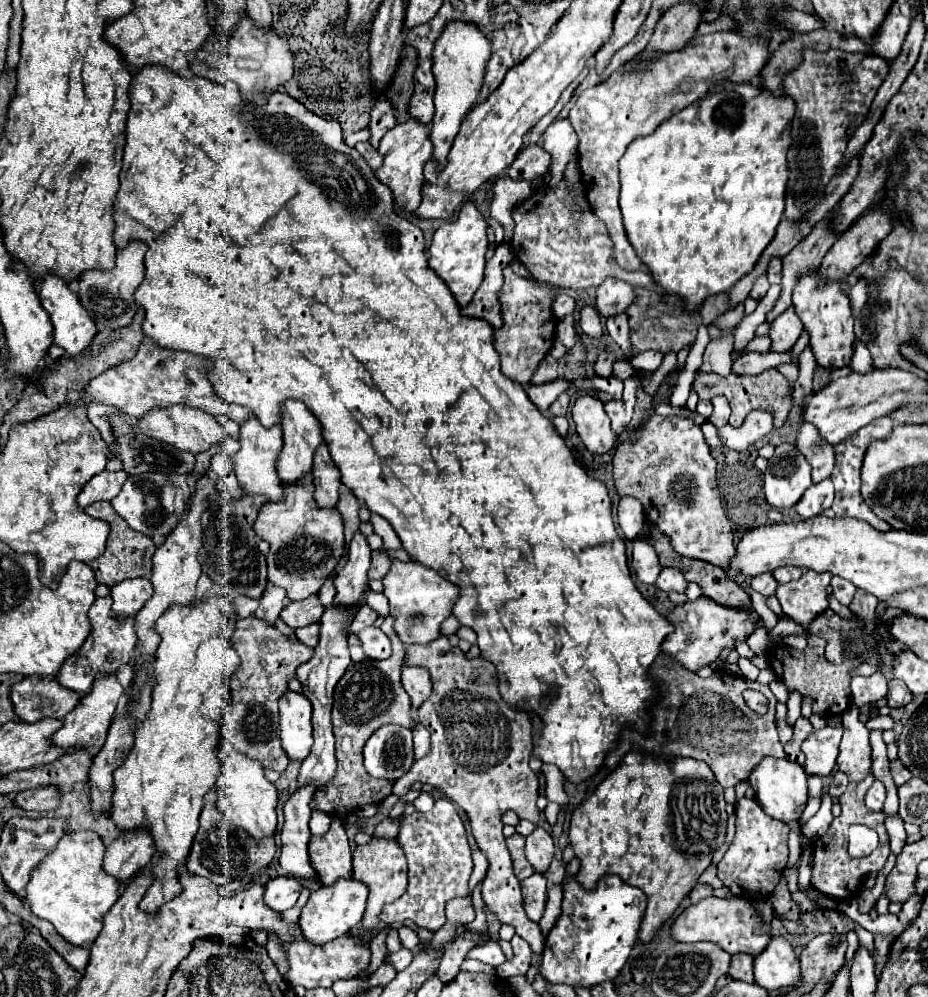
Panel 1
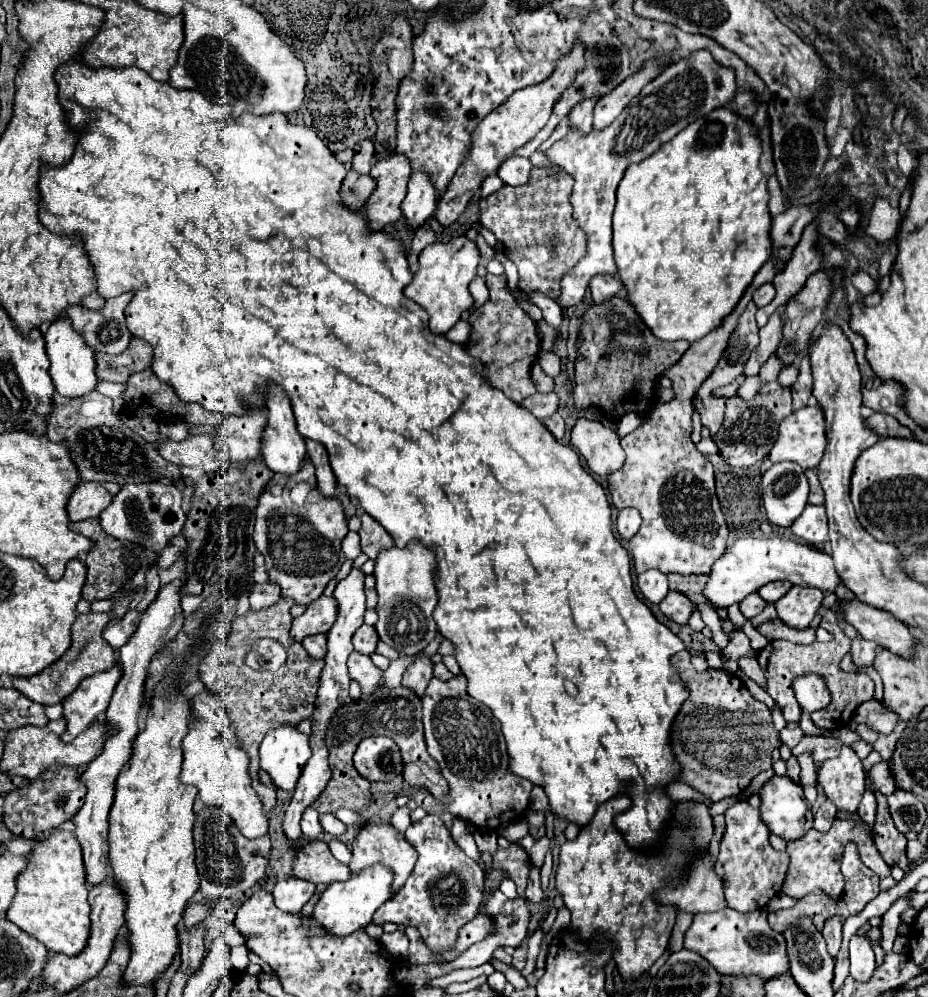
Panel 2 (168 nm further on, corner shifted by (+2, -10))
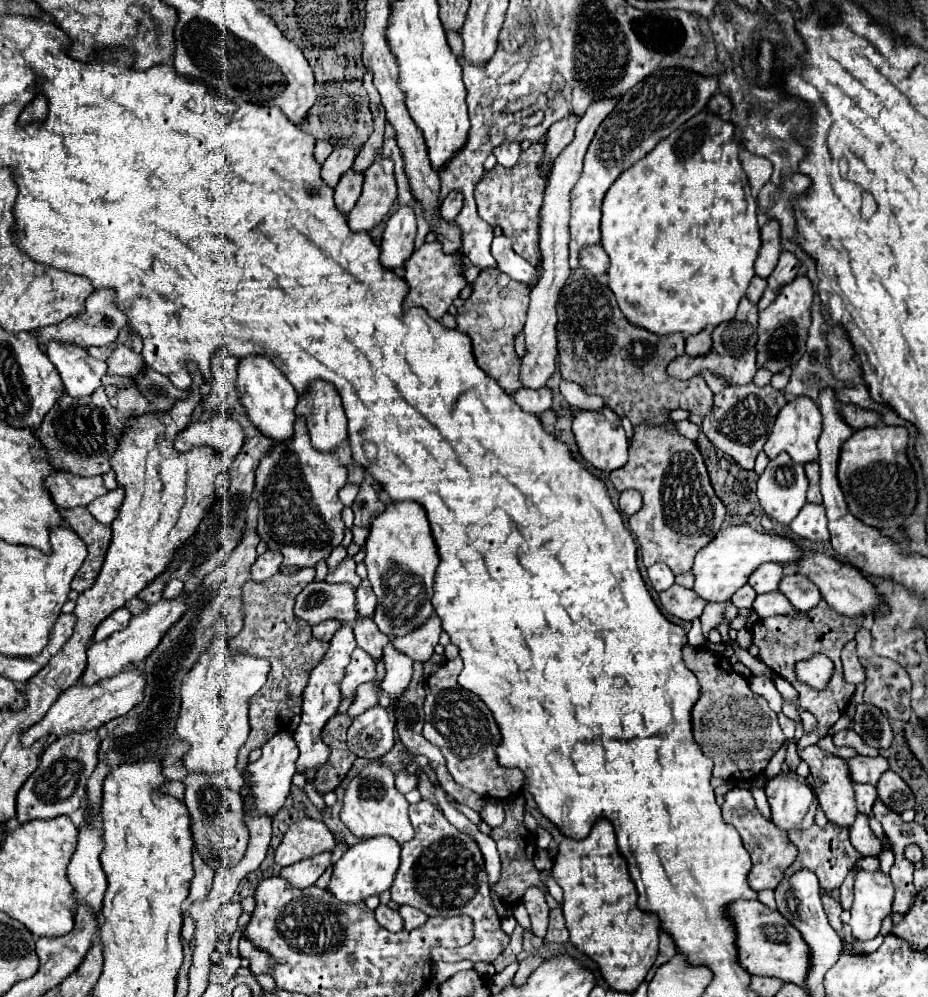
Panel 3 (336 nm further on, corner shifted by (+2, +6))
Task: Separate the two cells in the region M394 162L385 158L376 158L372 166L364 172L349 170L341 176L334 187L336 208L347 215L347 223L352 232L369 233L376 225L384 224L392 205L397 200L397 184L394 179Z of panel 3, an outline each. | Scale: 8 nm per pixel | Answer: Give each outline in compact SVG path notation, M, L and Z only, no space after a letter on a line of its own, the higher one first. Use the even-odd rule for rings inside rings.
M376 158L372 166L363 173L363 189L352 211L347 215L347 223L352 232L369 233L376 225L384 224L392 205L397 200L397 184L394 179L394 162L385 158Z
M351 169L341 176L338 185L334 187L333 197L336 208L340 209L342 214L348 215L356 205L362 193L363 180L363 173Z

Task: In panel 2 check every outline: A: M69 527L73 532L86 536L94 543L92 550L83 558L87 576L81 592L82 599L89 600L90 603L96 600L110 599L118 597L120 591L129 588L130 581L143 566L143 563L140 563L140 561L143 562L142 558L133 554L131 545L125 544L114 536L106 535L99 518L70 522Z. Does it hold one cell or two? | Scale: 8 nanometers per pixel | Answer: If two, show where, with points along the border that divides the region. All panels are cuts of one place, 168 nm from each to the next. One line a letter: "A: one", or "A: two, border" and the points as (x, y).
A: one

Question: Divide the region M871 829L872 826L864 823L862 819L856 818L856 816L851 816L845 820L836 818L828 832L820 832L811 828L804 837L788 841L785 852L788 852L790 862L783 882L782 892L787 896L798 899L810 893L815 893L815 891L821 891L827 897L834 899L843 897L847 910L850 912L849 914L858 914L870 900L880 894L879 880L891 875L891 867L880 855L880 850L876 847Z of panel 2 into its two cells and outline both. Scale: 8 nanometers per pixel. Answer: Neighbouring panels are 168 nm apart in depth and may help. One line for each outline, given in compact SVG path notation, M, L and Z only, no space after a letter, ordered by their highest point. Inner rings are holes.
M851 816L845 820L836 818L828 832L820 832L811 828L804 837L788 841L785 852L788 852L790 862L783 882L782 892L787 896L793 896L793 898L798 899L810 893L815 893L815 891L821 891L827 897L834 899L843 897L845 878L841 873L841 857L848 841L855 841L862 862L876 876L879 876L879 879L890 876L891 867L885 862L884 857L880 855L880 850L876 847L871 829L872 826L864 823L862 819L856 818L856 816Z
M848 841L841 857L841 873L845 878L843 899L849 914L858 914L880 894L879 876L864 865L855 841Z

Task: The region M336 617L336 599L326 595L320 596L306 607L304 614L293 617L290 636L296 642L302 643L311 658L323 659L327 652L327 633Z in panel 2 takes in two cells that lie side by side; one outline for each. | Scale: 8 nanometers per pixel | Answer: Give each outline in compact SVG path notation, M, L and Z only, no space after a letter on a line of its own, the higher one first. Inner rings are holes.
M326 595L320 596L306 607L304 614L293 617L289 630L296 642L318 633L328 633L337 617L336 599Z
M318 633L303 638L302 646L306 653L314 659L323 659L327 652L327 633Z

